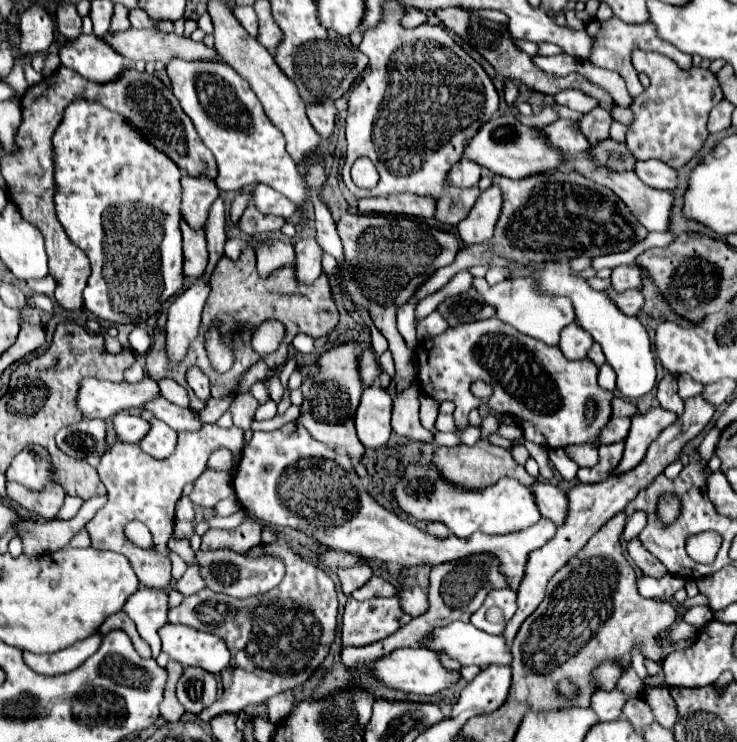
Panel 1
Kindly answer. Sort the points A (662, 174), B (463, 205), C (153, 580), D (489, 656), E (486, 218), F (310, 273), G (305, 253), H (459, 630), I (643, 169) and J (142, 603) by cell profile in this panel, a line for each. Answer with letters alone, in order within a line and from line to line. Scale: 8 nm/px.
A I
B
C
D H
E
F G
J

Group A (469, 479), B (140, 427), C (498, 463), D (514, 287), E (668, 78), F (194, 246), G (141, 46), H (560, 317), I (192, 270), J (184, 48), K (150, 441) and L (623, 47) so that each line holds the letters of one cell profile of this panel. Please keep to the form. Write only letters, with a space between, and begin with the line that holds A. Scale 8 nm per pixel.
A C
B
D H
E
F I
G J
K
L

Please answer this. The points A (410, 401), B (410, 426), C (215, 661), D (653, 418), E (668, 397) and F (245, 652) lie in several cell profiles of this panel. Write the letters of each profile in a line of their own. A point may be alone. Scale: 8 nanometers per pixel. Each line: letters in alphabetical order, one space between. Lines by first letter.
A B
C
D
E
F

